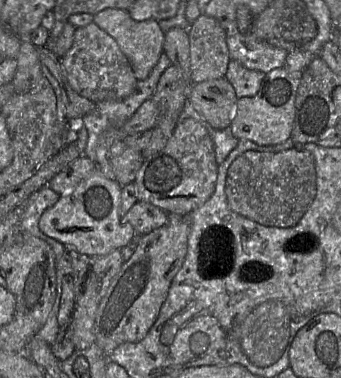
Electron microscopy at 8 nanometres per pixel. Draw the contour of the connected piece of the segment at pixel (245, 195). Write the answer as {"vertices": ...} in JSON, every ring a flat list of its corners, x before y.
{"vertices":[[296,148,275,153,244,152,230,165,225,185,231,210,261,225,280,228,295,226,316,192,315,159,311,153]]}

